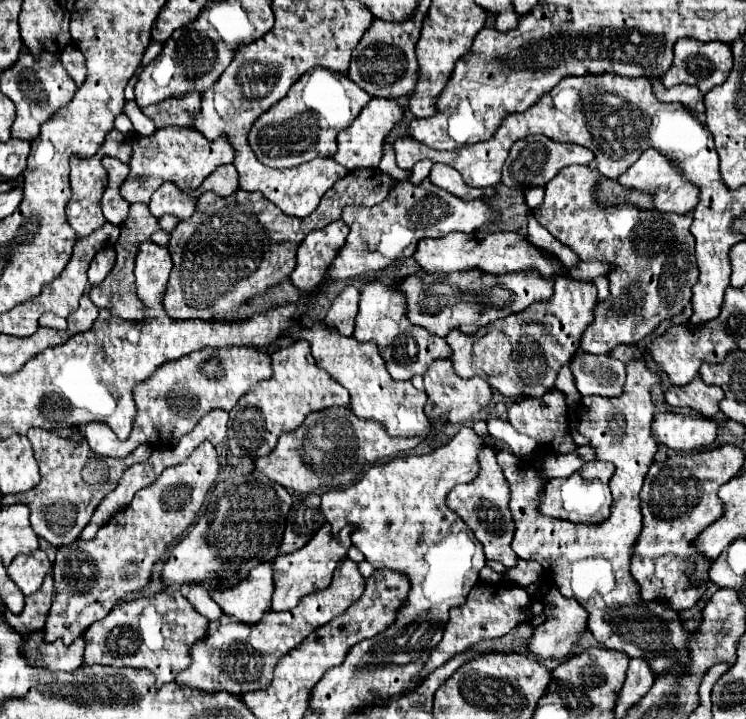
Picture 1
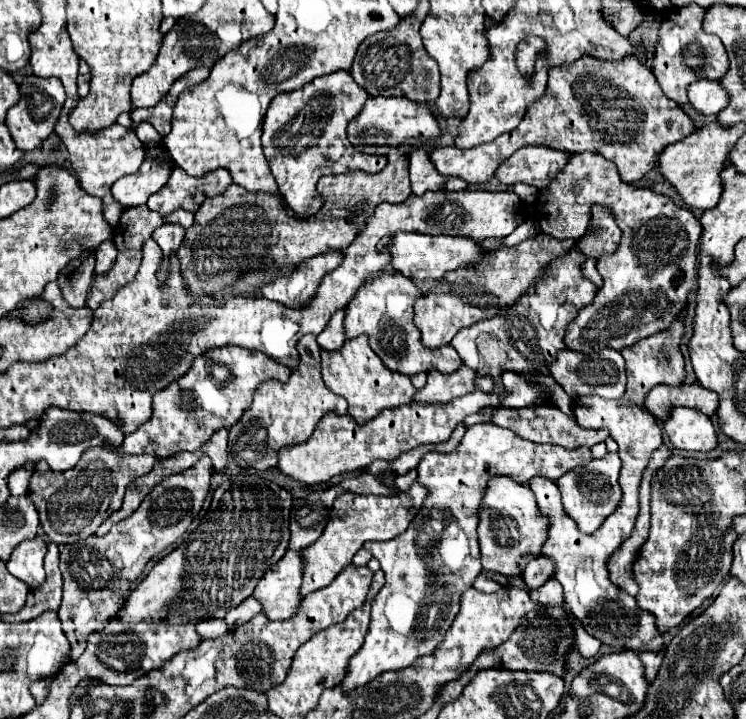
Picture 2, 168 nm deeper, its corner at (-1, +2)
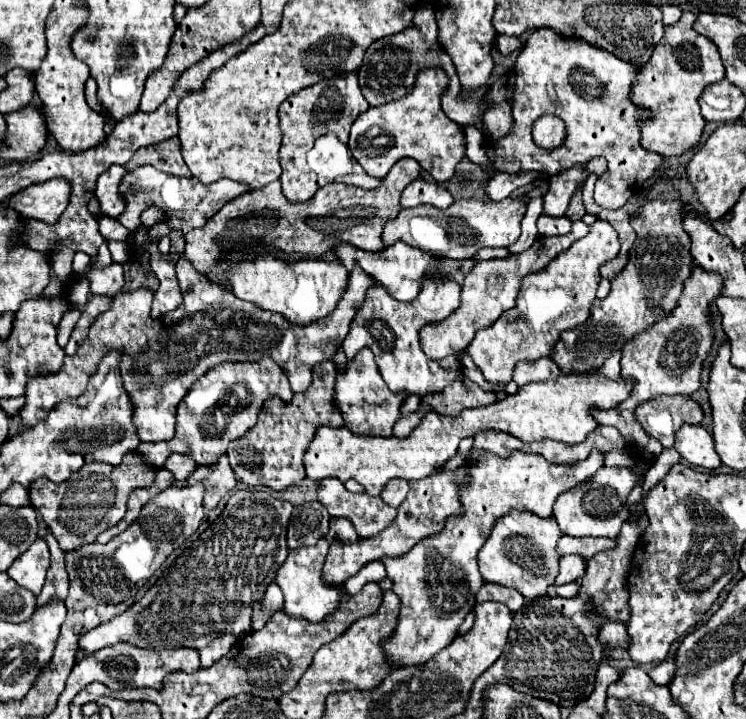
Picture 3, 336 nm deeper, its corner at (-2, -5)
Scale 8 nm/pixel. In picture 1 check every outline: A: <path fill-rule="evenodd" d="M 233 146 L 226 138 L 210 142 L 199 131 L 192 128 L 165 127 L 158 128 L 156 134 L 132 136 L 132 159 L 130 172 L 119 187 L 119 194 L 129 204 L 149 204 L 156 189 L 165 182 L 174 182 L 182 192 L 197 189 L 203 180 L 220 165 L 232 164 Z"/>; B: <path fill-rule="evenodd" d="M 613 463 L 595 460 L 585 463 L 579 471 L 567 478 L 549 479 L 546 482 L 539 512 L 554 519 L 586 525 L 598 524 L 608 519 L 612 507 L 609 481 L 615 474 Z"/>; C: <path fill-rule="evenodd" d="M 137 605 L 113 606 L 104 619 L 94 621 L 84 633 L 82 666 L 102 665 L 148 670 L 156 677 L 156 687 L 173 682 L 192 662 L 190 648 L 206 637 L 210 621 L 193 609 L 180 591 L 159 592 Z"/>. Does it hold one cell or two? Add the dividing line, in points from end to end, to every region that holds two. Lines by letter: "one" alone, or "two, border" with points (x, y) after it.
A: one
B: one
C: one

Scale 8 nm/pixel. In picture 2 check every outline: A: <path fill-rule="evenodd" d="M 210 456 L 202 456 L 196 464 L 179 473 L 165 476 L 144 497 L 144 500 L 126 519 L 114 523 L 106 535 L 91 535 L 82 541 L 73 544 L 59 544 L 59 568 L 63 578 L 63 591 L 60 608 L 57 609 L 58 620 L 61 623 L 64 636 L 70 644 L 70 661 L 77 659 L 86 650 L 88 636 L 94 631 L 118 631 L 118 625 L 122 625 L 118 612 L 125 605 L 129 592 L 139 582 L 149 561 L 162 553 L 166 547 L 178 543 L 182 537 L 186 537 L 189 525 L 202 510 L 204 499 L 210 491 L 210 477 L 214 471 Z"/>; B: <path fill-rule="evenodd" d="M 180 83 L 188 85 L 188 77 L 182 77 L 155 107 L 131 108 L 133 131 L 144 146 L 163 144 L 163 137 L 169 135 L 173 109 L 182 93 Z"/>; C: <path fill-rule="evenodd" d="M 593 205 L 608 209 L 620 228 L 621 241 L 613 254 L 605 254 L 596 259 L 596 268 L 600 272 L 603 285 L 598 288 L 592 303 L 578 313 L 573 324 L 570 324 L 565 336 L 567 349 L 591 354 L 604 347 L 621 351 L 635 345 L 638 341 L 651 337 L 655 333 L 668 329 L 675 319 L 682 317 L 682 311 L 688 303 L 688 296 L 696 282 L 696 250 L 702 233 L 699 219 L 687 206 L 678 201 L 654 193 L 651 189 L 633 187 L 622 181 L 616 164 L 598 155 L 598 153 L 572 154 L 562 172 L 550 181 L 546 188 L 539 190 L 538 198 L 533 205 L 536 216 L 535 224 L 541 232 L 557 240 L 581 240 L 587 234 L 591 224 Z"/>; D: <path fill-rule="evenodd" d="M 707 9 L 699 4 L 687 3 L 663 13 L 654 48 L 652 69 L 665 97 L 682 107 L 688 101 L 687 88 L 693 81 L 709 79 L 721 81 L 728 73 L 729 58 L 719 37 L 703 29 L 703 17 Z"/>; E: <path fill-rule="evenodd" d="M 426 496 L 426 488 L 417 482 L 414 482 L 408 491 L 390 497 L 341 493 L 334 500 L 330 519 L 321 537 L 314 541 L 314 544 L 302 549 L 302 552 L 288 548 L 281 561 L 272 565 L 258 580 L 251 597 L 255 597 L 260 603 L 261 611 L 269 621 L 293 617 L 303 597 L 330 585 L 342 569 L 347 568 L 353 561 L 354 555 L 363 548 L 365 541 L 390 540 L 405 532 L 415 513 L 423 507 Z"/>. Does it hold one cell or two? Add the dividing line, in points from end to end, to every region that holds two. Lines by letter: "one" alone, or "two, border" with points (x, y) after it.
A: one
B: two, border (133, 127), (141, 120), (147, 120), (162, 137)
C: one
D: one
E: two, border (301, 552), (302, 574), (298, 591), (302, 598)

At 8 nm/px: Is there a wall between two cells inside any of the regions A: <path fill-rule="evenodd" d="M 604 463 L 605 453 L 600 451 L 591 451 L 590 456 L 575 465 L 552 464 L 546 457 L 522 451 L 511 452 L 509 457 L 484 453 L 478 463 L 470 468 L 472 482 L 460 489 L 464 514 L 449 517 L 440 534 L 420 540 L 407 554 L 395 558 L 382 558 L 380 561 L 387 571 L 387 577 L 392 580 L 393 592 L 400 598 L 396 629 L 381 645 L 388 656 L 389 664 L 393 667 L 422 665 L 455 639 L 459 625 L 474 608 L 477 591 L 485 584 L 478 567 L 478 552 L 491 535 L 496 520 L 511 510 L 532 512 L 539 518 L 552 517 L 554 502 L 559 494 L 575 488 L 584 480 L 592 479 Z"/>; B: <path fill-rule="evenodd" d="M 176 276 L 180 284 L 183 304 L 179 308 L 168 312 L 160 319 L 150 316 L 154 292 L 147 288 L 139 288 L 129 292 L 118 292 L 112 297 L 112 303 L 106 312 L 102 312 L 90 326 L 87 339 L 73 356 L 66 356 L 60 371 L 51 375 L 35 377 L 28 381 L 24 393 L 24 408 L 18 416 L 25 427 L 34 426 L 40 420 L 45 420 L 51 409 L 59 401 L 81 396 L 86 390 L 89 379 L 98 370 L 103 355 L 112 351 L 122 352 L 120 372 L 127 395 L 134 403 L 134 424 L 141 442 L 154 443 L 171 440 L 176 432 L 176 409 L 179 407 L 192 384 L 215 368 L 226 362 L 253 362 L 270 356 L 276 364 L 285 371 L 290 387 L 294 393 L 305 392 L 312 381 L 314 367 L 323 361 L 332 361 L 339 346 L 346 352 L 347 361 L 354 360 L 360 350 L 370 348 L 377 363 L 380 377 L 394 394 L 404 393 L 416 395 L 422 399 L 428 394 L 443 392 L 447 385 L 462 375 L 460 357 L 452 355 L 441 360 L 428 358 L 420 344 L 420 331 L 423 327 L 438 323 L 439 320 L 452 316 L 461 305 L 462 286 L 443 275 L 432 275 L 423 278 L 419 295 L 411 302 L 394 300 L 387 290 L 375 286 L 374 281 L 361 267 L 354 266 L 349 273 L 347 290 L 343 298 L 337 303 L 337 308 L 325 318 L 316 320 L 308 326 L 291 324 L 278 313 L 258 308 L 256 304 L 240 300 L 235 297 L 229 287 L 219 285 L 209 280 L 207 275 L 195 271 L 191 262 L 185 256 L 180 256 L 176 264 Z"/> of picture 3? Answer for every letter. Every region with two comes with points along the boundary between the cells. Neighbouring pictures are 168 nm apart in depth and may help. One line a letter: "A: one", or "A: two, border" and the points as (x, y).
A: one
B: two, border (373, 284), (366, 291), (362, 302), (355, 311), (342, 345)

